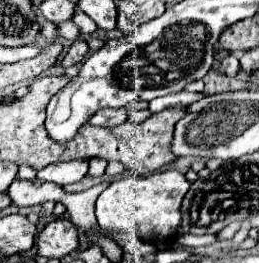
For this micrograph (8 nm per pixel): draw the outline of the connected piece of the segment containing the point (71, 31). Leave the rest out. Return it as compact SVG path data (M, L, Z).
M72 20L60 23L59 25L59 35L70 41L75 41L80 36L79 28L73 23Z

